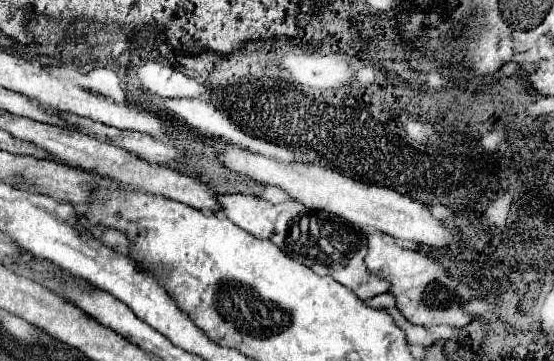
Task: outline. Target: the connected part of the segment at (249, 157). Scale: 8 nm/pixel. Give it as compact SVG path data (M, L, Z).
M207 136L207 142L209 142L209 146L213 146L215 158L223 166L227 166L229 170L233 170L237 174L243 174L243 176L249 176L259 184L275 186L275 188L287 192L293 200L299 200L303 206L311 208L311 210L321 210L321 212L327 212L327 214L335 214L335 216L343 218L345 222L349 222L351 226L355 226L357 230L373 228L373 230L391 234L399 240L427 244L431 248L449 246L451 242L457 240L451 232L447 232L443 228L443 224L439 220L433 218L433 214L429 212L427 206L423 206L421 202L405 196L405 194L399 194L391 188L365 184L365 182L347 178L347 176L343 176L335 170L329 170L329 168L317 166L317 164L277 162L273 158L251 152L243 146L225 142L221 138L209 138Z

